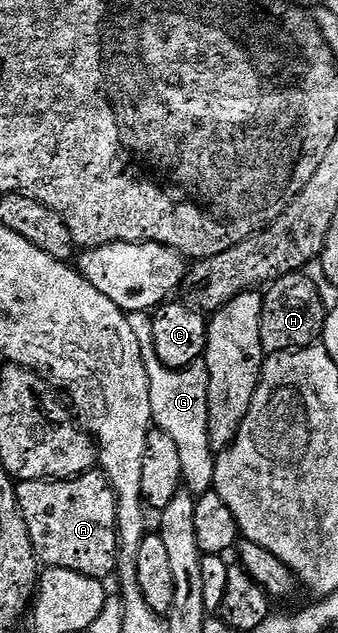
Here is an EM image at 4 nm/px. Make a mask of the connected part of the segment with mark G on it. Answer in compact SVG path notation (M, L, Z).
M133 323L132 329L140 343L146 374L150 378L150 410L152 423L174 442L182 462L183 487L198 497L214 488L217 453L212 450L208 429L208 365L195 360L189 368L167 368L152 345L152 333L147 323Z

